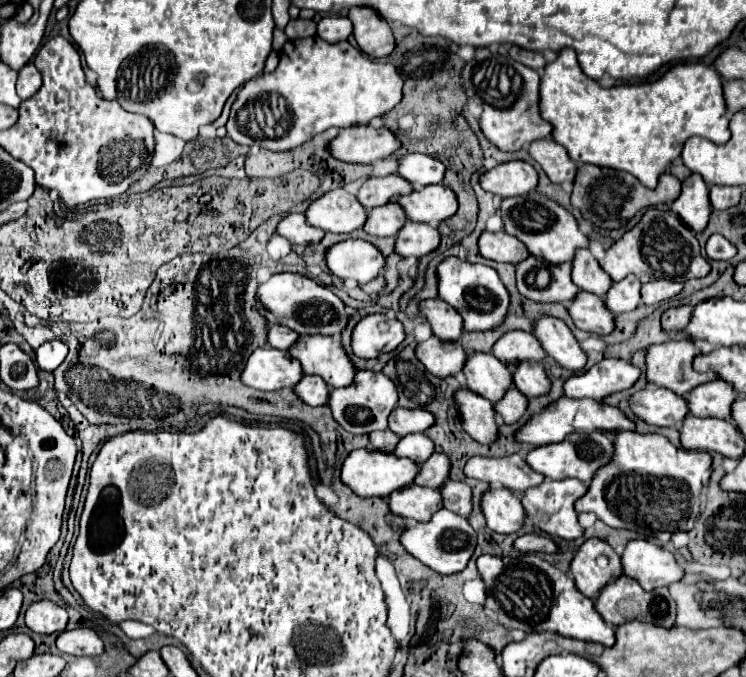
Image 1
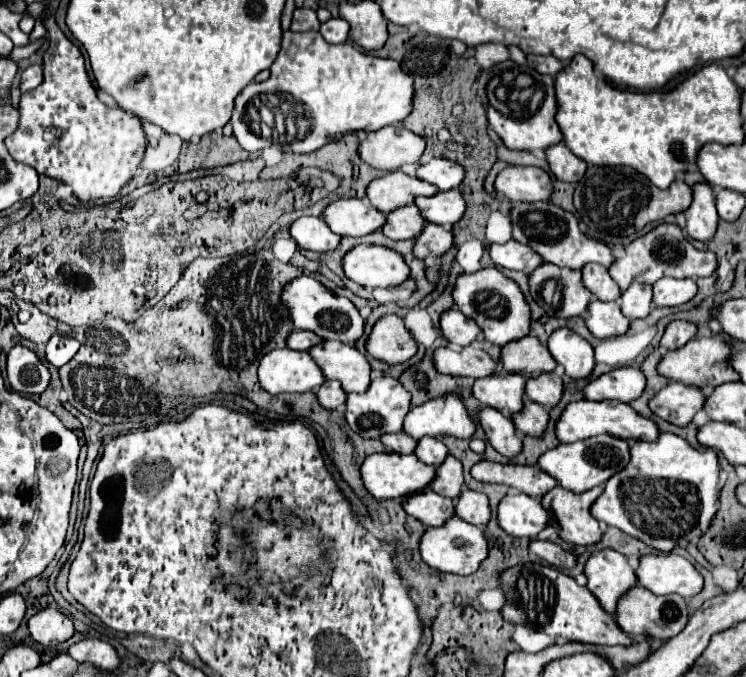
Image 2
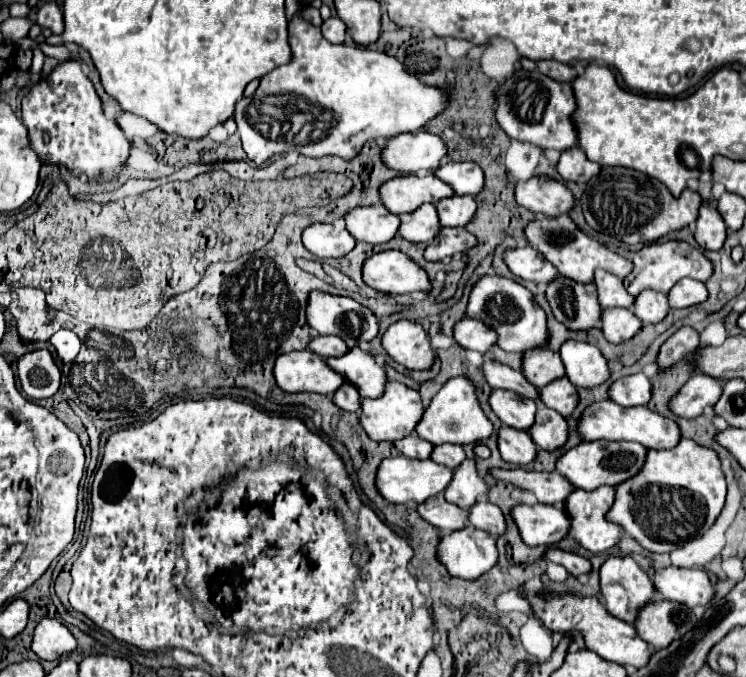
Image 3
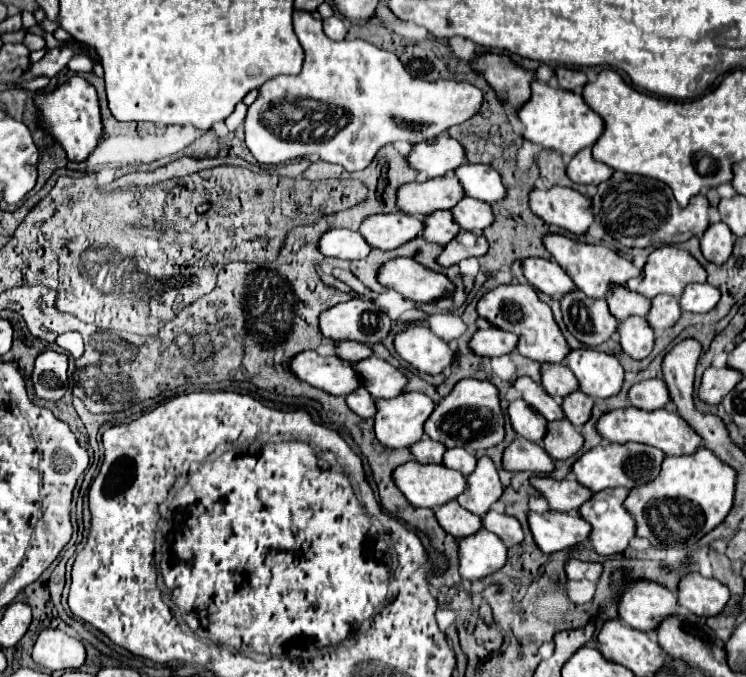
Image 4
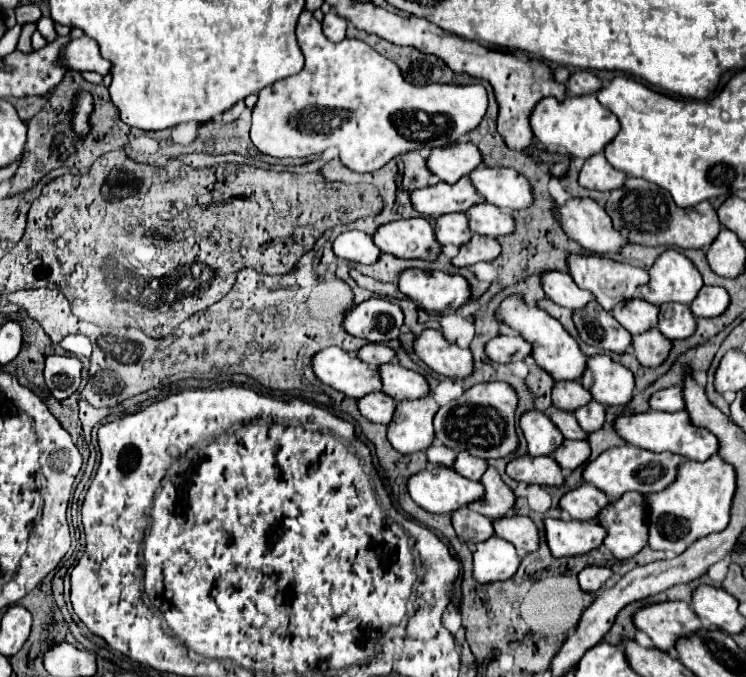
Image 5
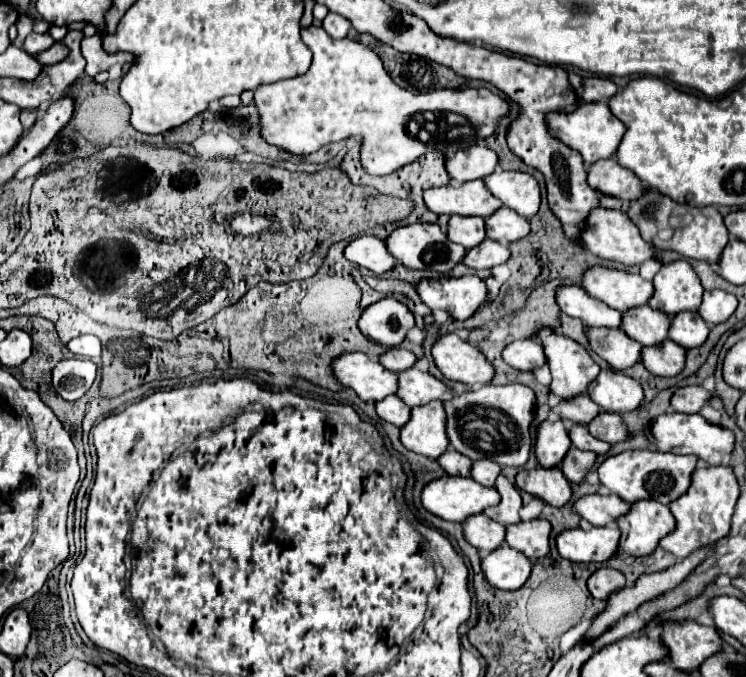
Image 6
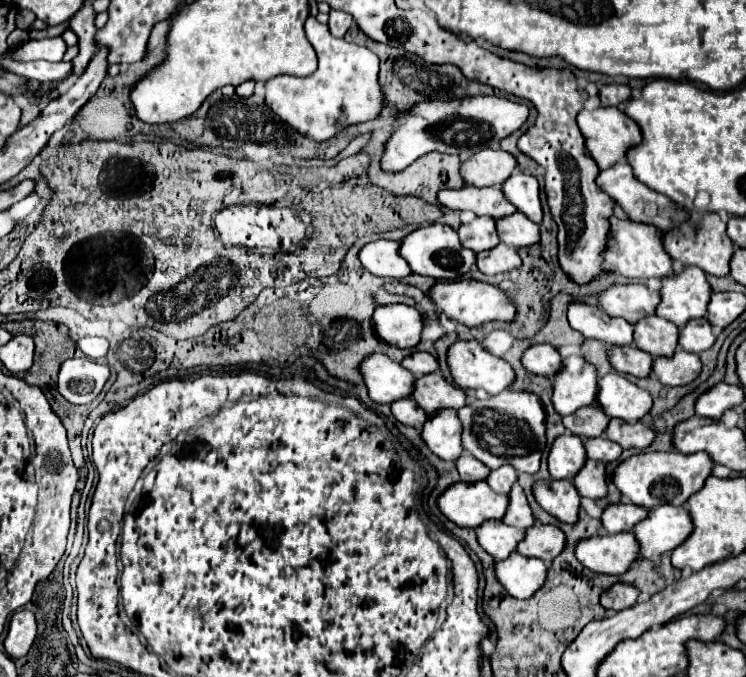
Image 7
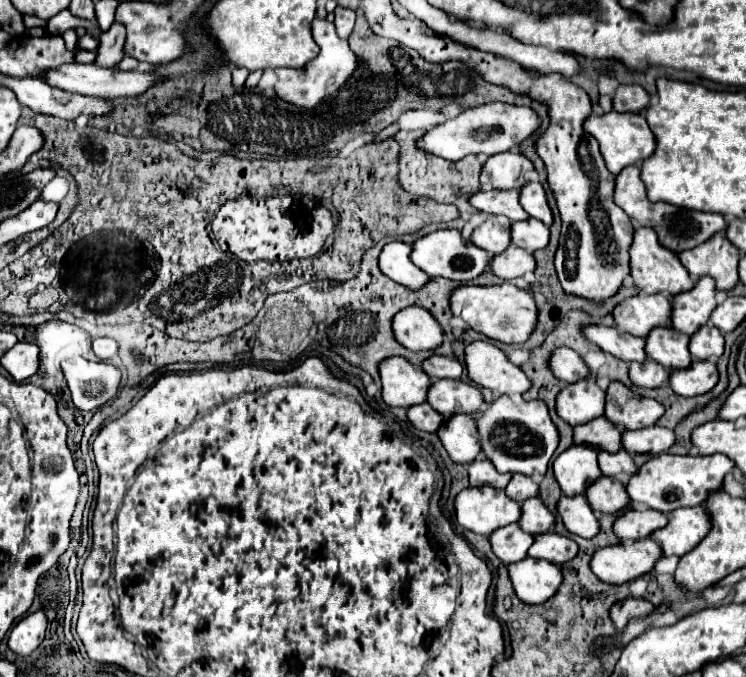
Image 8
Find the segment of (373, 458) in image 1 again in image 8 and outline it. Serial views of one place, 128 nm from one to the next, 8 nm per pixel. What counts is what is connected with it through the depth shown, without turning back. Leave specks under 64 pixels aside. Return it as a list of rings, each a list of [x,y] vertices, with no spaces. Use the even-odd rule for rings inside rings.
[[[466,488],[456,496],[458,524],[482,536],[518,522],[520,514],[520,504],[498,488]]]

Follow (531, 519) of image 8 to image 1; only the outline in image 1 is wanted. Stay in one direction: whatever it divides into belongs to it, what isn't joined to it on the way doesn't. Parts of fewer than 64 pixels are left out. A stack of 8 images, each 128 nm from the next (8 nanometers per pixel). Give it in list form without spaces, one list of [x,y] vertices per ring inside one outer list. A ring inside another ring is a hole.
[[[434,452],[422,464],[422,470],[420,470],[420,476],[416,478],[416,484],[440,490],[448,480],[450,480],[450,458],[446,454]]]

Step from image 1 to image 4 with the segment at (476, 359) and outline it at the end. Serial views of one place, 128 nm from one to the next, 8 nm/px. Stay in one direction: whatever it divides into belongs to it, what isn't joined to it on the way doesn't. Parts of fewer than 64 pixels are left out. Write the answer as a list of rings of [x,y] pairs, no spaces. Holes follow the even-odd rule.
[[[514,400],[508,406],[508,416],[512,422],[512,428],[526,440],[540,444],[546,436],[546,424],[548,420],[544,420],[544,416],[540,416],[534,408],[528,406],[528,402],[524,400]]]

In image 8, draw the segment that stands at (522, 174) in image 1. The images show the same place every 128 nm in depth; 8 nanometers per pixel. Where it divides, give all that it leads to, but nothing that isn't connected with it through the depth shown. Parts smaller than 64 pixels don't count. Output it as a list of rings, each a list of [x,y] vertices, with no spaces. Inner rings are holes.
[[[636,228],[636,236],[634,236],[634,242],[632,242],[630,256],[632,256],[632,272],[630,274],[636,282],[636,286],[646,294],[666,292],[670,296],[676,296],[676,294],[692,290],[694,284],[696,284],[690,278],[688,270],[682,266],[680,258],[658,242],[656,232],[652,232],[652,228]]]

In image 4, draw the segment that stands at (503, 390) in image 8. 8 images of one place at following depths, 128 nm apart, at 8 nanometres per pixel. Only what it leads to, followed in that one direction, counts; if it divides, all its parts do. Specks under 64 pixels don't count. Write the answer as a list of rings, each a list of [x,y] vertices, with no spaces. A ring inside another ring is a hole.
[[[416,326],[412,330],[404,330],[396,336],[398,354],[412,364],[418,372],[440,374],[444,368],[456,362],[456,352],[450,346],[432,334],[428,326]]]

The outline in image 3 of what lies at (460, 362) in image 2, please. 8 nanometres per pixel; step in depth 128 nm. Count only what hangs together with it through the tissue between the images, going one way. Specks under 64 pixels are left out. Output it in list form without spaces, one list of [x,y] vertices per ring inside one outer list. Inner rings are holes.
[[[484,358],[482,370],[486,374],[486,380],[492,388],[500,388],[500,390],[512,390],[524,398],[534,400],[538,406],[542,406],[540,402],[540,390],[536,386],[532,386],[526,376],[518,370],[512,370],[510,366],[504,364],[494,364],[492,360]]]

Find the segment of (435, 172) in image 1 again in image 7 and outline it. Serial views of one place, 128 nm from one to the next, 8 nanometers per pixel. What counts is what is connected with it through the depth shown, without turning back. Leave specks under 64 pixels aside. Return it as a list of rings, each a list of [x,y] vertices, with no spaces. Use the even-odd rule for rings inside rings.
[[[514,172],[502,184],[502,192],[522,214],[526,214],[536,224],[542,222],[540,190],[538,190],[538,180],[534,176],[528,176],[524,172]]]

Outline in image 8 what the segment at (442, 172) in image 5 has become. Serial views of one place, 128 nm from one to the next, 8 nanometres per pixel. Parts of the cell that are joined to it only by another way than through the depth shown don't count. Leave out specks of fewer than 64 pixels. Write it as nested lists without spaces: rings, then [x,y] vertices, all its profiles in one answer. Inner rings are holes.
[[[504,152],[490,156],[482,168],[482,190],[520,190],[526,184],[524,174],[534,170],[534,164],[520,152]]]

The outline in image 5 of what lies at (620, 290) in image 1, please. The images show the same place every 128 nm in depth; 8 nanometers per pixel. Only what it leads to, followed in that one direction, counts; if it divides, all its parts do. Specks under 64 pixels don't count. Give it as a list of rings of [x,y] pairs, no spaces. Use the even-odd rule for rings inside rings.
[[[662,304],[658,330],[670,340],[690,338],[696,332],[696,318],[690,306],[684,304]]]

